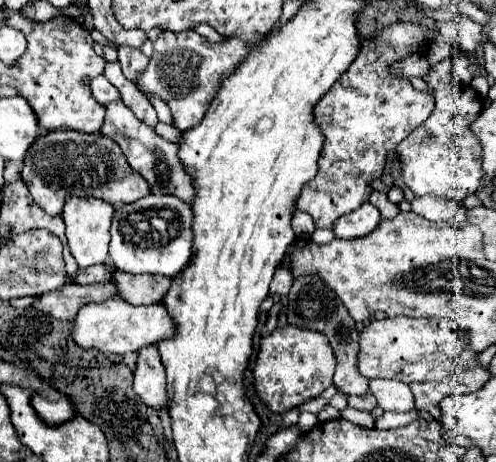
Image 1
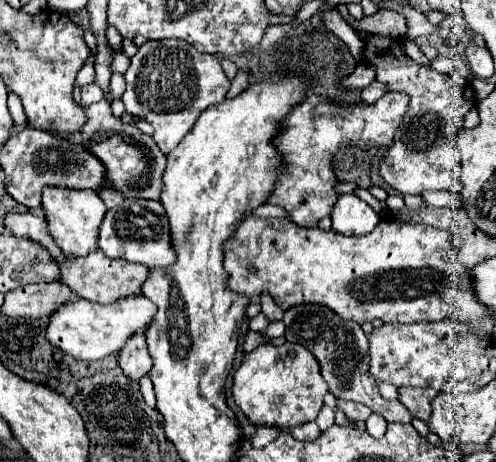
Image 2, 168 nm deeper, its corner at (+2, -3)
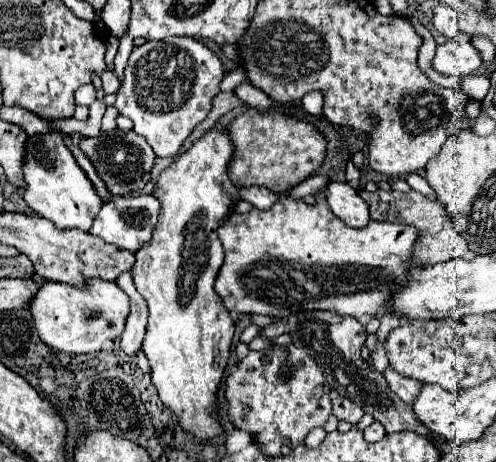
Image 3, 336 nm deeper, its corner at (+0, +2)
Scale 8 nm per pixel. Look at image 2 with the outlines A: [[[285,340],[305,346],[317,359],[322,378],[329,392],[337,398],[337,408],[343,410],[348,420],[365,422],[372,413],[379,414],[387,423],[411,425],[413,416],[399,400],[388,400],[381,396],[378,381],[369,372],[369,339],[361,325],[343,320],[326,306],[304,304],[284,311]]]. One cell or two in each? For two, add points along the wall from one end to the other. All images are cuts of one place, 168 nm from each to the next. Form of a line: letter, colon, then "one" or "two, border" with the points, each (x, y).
A: two, border (337, 399), (356, 401), (366, 405), (372, 412)

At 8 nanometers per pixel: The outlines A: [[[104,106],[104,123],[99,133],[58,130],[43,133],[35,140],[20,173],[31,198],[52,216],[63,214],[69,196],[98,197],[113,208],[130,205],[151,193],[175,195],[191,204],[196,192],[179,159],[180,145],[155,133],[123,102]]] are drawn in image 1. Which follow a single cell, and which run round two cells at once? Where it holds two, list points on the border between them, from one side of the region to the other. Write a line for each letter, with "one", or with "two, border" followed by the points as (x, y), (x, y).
A: two, border (99, 132), (110, 136), (114, 140), (121, 148), (128, 163), (149, 184), (152, 192)

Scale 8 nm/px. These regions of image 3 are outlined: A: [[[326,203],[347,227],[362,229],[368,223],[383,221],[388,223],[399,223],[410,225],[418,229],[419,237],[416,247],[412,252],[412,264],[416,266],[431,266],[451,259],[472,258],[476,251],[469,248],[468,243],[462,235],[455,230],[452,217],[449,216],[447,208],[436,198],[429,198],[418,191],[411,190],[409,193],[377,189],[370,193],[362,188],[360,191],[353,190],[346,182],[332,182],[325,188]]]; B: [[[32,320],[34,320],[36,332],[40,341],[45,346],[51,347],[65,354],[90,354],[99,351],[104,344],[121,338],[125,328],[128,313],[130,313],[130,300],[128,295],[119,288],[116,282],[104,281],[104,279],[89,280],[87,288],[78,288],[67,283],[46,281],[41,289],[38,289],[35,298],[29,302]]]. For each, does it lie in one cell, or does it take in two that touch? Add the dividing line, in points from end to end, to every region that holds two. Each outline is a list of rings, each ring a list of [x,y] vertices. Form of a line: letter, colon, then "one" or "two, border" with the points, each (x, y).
A: two, border (359, 191), (359, 195), (367, 204), (372, 221)
B: one

